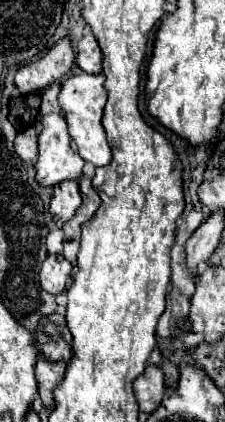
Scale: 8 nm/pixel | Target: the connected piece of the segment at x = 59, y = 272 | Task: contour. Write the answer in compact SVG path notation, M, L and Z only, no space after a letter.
M60 254L48 256L40 268L40 286L50 294L64 292L70 270L72 270L72 264L64 256Z

